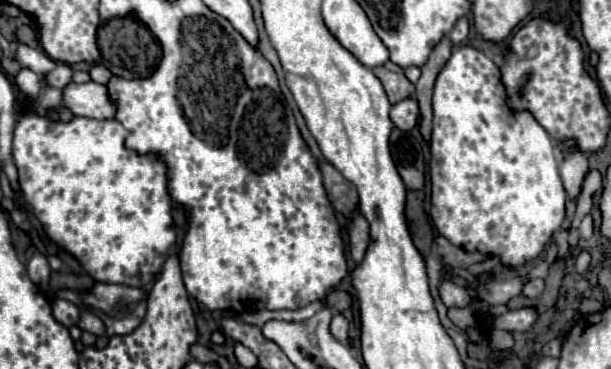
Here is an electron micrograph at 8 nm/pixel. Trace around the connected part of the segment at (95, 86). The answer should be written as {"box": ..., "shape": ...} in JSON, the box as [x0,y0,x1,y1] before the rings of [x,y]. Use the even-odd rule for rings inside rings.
{"box":[63,81,115,119],"shape":[[[95,81],[87,83],[69,83],[63,89],[63,105],[71,109],[73,115],[91,117],[91,119],[113,119],[115,105],[105,85]]]}

